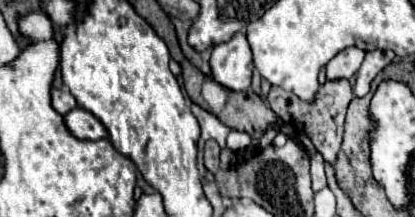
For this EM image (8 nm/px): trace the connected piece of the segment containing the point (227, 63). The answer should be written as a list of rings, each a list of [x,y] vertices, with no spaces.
[[[237,32],[229,42],[217,44],[211,52],[211,74],[221,86],[231,90],[249,90],[253,56],[247,36]]]

